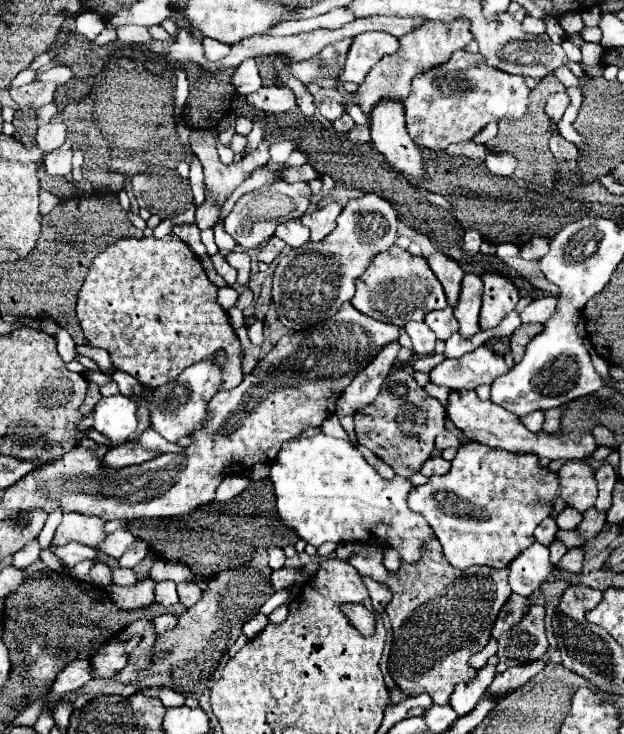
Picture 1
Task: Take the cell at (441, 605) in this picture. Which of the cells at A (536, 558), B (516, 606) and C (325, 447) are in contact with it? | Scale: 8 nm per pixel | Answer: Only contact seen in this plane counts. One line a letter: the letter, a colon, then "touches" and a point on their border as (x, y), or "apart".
A: touches (509, 582)
B: touches (498, 615)
C: touches (421, 557)

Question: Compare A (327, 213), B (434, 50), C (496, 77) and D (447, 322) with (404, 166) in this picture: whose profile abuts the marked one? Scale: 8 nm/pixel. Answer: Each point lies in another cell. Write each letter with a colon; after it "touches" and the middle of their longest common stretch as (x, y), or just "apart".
A: apart
B: touches (380, 101)
C: touches (407, 130)
D: apart

